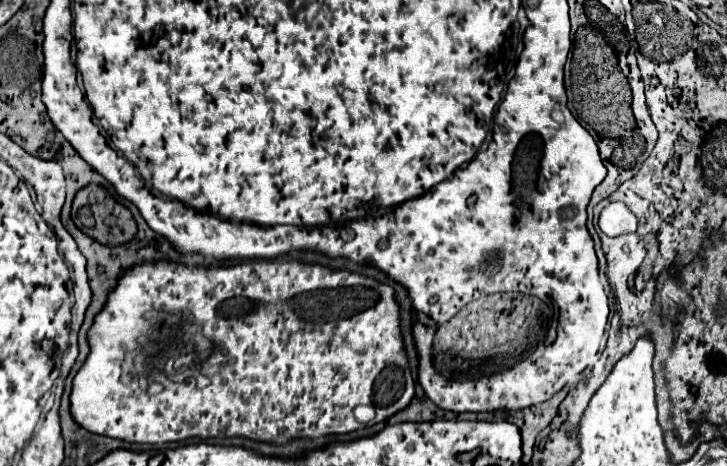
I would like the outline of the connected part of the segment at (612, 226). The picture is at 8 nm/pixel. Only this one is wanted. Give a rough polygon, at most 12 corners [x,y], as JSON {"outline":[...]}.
{"outline":[[624,202],[602,208],[606,236],[636,232],[636,216]]}

